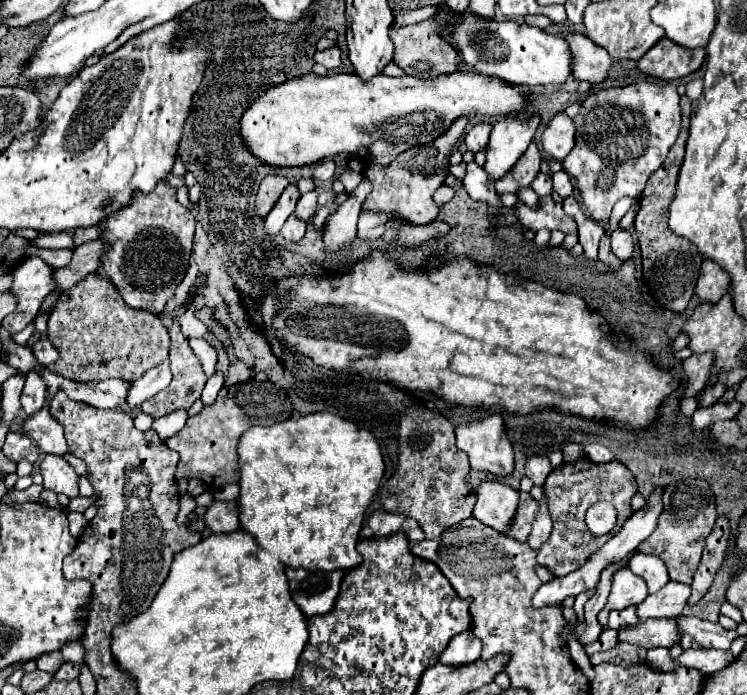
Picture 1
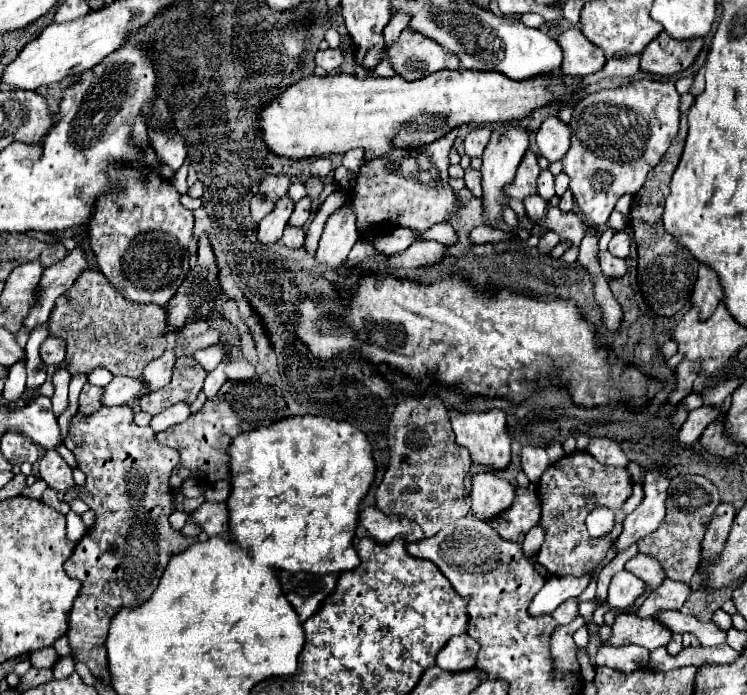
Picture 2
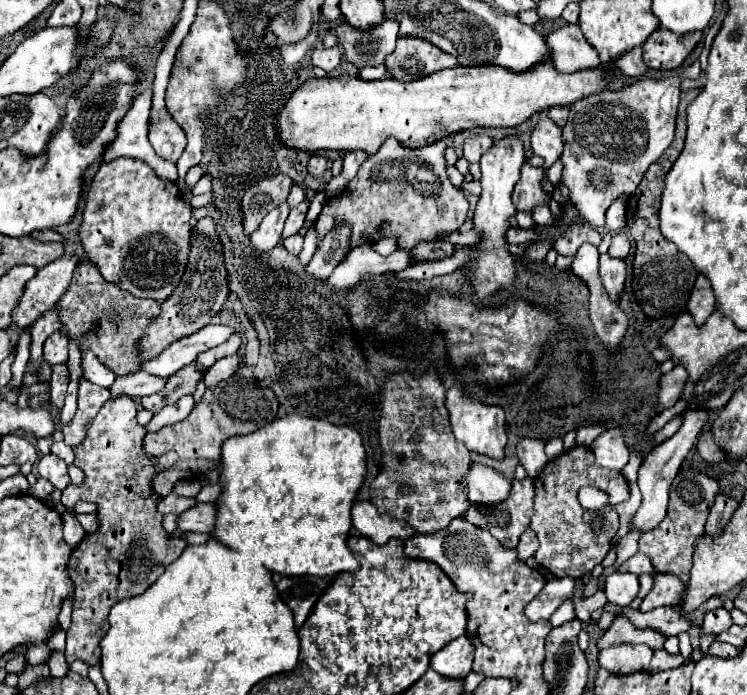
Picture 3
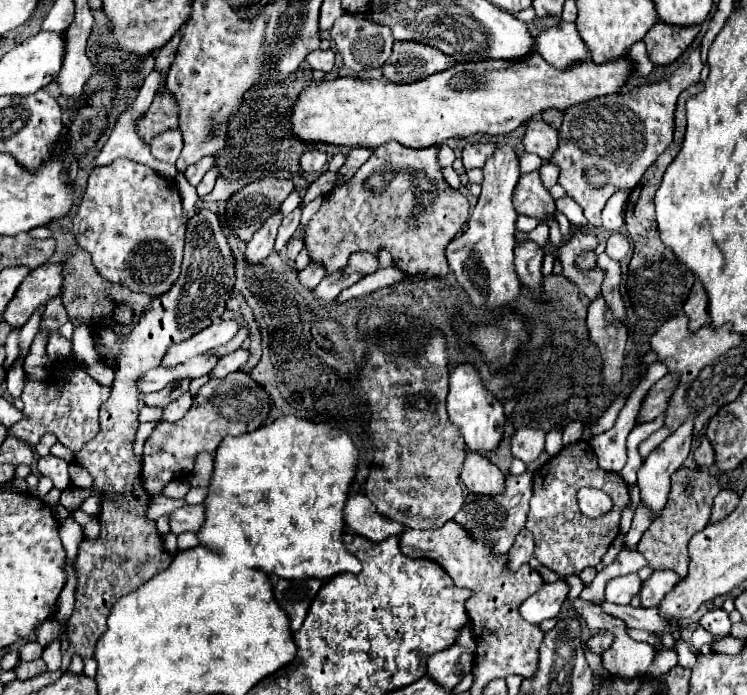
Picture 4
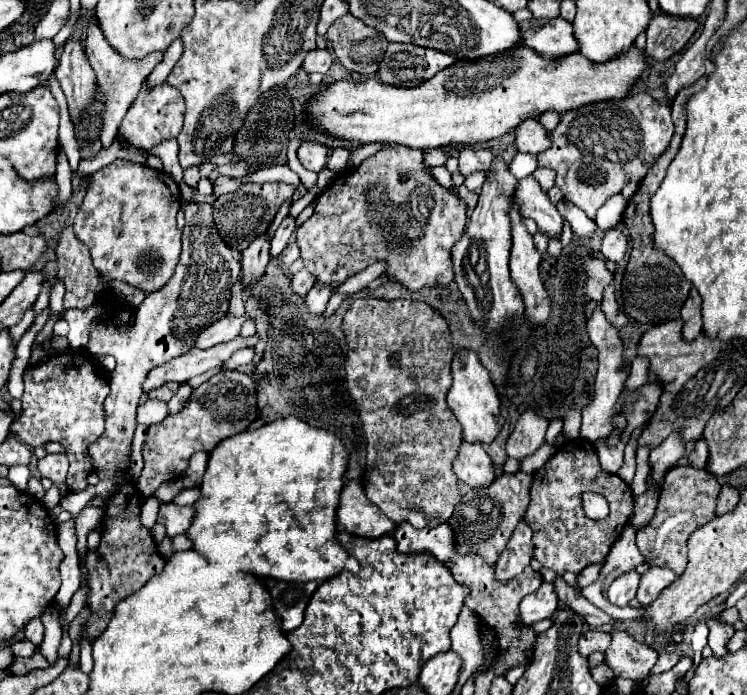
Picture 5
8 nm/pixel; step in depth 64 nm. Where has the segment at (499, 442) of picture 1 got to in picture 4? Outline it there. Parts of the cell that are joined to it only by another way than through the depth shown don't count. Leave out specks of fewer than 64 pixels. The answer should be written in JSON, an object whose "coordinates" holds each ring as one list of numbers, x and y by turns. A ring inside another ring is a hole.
{"coordinates":[[470,362,458,364,450,372,450,392,446,398,448,416,454,424,460,426,460,434,470,450,494,450,504,434,504,410,500,400,496,400,484,386,478,368]]}

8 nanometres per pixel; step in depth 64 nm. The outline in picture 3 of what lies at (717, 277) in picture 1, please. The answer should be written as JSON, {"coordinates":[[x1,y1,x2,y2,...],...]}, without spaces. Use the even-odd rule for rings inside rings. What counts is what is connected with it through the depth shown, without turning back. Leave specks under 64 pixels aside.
{"coordinates":[[698,276,696,284,692,288,692,294,688,298,686,310,690,312,690,316,694,318,696,324,704,324,708,320,708,316,714,312,714,306,716,306,716,300,712,294,710,282,704,276]]}

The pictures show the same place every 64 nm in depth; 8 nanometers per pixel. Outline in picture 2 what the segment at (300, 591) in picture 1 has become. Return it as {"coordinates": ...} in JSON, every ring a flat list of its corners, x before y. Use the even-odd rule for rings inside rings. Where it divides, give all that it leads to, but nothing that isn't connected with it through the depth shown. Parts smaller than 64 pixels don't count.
{"coordinates":[[298,572,298,574,288,574,288,578,282,576,280,584,286,600,296,610,300,622,306,622,320,608,324,598,334,592,336,580,338,574,316,576,308,572]]}

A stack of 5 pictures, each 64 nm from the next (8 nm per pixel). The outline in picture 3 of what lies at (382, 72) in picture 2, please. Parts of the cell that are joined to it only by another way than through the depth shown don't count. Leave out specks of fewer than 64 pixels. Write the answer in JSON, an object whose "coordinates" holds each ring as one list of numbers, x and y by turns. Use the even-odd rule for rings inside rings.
{"coordinates":[[380,64,375,67,367,66,362,68,362,70,359,71,359,76,364,80,377,80,384,78,385,76,388,77,389,74,385,64]]}

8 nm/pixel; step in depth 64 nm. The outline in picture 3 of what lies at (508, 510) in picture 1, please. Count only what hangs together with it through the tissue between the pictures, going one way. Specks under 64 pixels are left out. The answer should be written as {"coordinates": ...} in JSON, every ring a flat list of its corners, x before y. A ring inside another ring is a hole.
{"coordinates":[[472,462,466,474,468,498,472,502,494,504,510,494,510,480,506,480,498,470,484,466,482,462]]}

